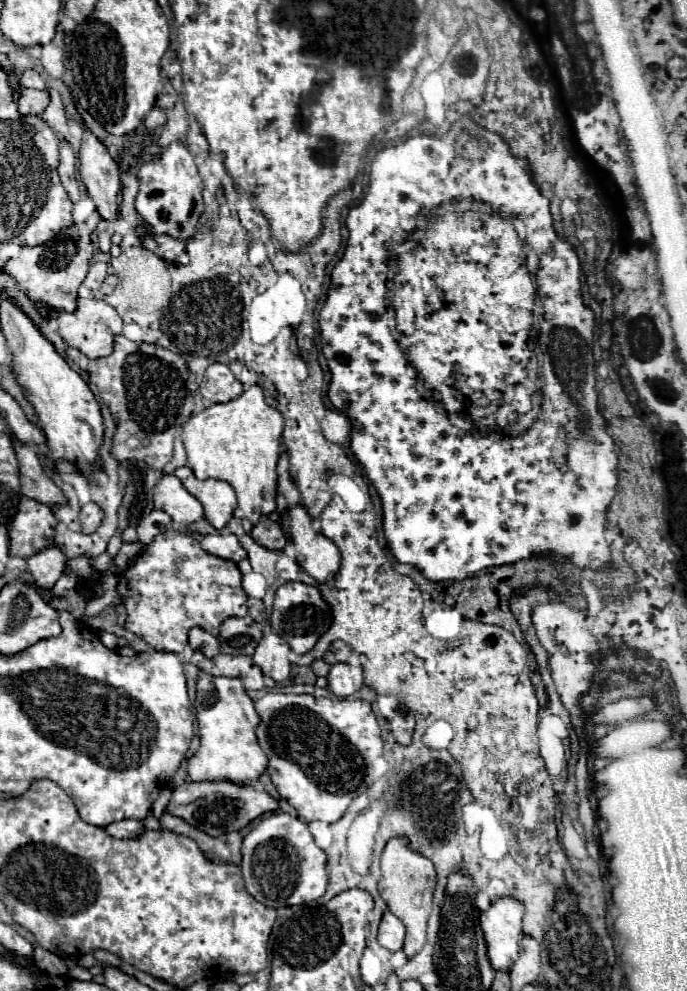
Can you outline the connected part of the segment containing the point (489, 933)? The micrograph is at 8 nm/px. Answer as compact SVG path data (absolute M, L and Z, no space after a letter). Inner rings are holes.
M503 897L495 901L479 919L483 939L487 943L487 957L495 971L511 971L519 957L523 905L517 899Z

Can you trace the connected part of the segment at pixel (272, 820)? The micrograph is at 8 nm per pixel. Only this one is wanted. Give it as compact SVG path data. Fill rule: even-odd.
M275 813L261 819L243 839L243 863L247 891L267 907L303 905L319 899L327 889L327 855L319 849L307 825L289 813Z

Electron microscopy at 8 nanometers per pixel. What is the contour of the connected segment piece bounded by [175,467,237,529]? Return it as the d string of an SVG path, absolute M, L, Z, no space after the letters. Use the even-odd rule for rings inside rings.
M187 467L175 471L175 475L181 479L183 487L195 499L201 501L201 505L205 509L205 519L215 529L223 529L231 521L233 509L237 507L237 497L235 497L235 491L229 483L217 481L217 479L199 481L193 473L187 471Z

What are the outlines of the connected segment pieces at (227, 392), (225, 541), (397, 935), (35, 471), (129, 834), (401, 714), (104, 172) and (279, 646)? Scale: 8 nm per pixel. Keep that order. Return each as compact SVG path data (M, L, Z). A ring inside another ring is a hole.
M211 363L201 383L201 395L211 403L227 403L243 393L243 385L223 363Z
M233 533L205 535L201 539L201 547L209 555L215 555L215 557L221 557L221 559L229 559L229 561L235 561L235 563L239 563L241 559L247 557L245 549L239 545L239 541L237 541L237 537Z
M385 911L381 917L379 935L377 935L379 945L387 947L389 951L399 951L403 947L403 939L405 939L403 923L391 911Z
M13 441L17 459L21 465L21 493L45 505L65 505L67 499L63 491L51 481L49 473L43 469L35 451L19 441Z
M125 819L125 821L109 823L103 829L111 837L117 837L117 839L133 839L133 837L139 837L145 831L143 829L143 821L135 821L135 819Z
M397 711L393 719L389 719L389 729L399 745L409 745L415 727L415 715L411 711Z
M81 123L83 141L79 149L81 179L87 187L89 197L97 205L103 219L117 219L119 191L121 191L121 167L107 153L107 147Z
M265 633L263 639L259 641L259 647L255 647L253 653L253 661L259 665L259 669L263 671L265 677L271 677L275 683L281 683L289 677L289 645L285 643L285 639L281 639L275 633Z

